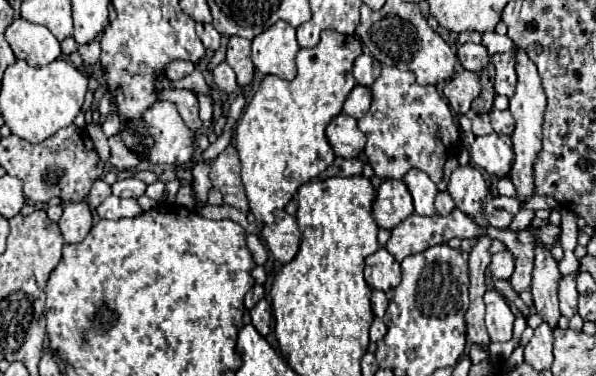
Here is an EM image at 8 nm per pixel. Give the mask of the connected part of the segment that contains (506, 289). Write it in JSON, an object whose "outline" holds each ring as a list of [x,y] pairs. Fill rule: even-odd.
{"outline":[[[499,279],[499,281],[495,281],[495,289],[499,289],[519,311],[523,311],[523,315],[529,315],[529,311],[527,311],[527,305],[521,301],[521,297],[517,295],[517,291],[511,287],[511,283],[509,281],[505,281],[505,279]]]}

